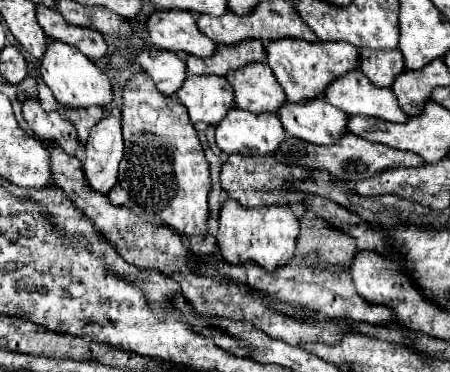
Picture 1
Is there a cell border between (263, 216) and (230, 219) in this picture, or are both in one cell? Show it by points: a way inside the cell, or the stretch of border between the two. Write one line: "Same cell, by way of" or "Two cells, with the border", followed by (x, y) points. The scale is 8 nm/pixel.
Same cell, by way of (247, 222)

